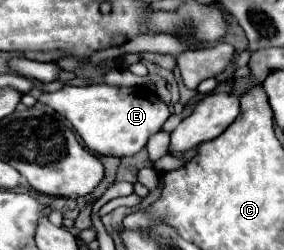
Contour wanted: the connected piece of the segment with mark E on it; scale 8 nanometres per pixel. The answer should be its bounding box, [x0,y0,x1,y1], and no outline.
[37,84,169,156]

